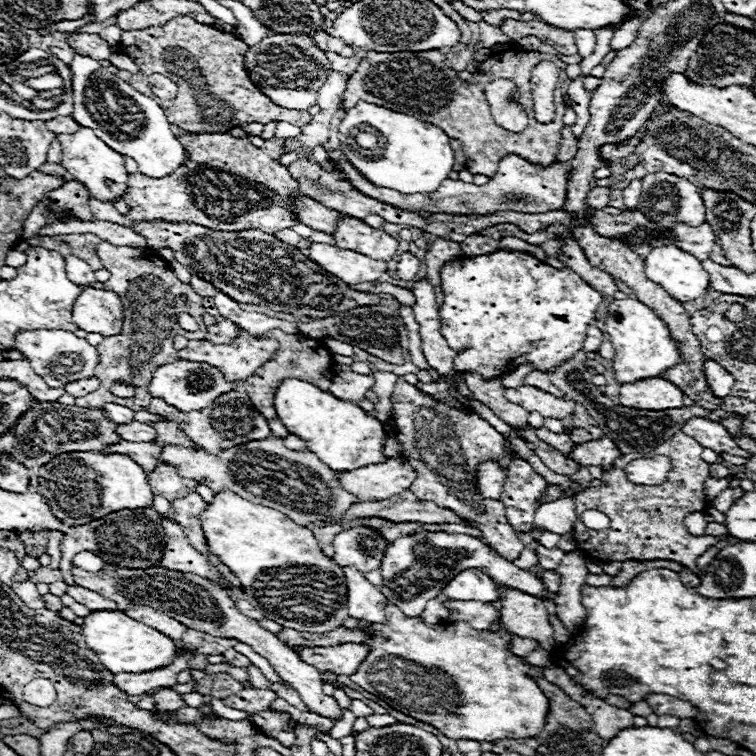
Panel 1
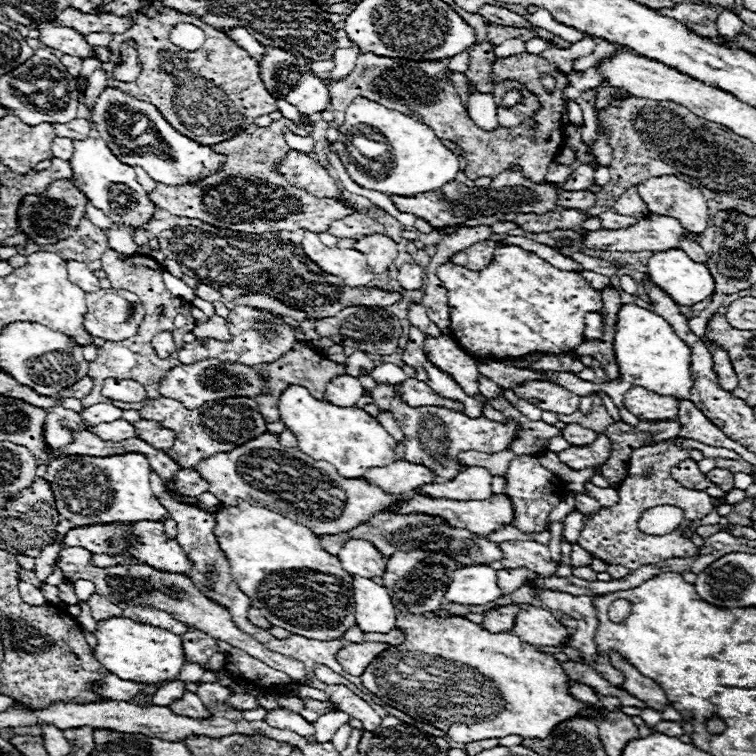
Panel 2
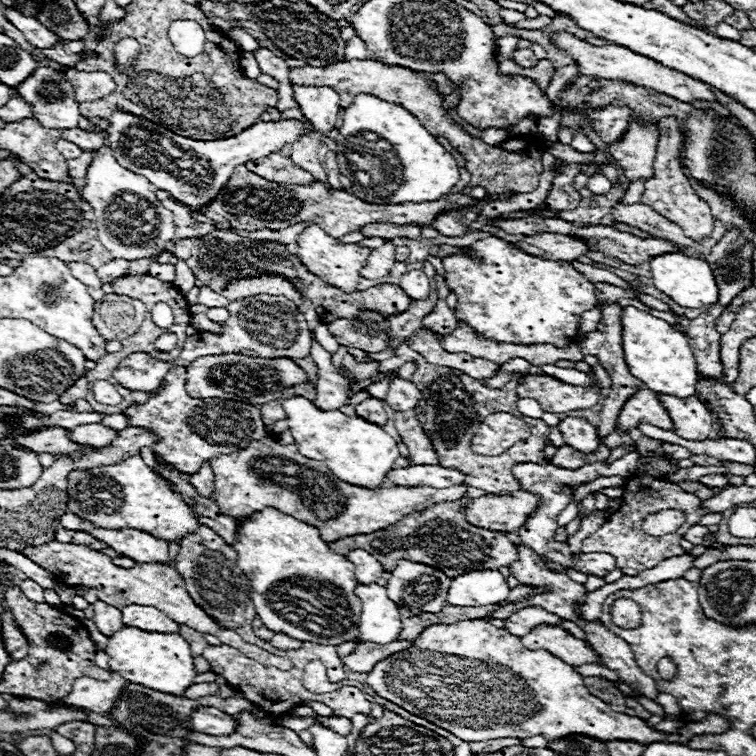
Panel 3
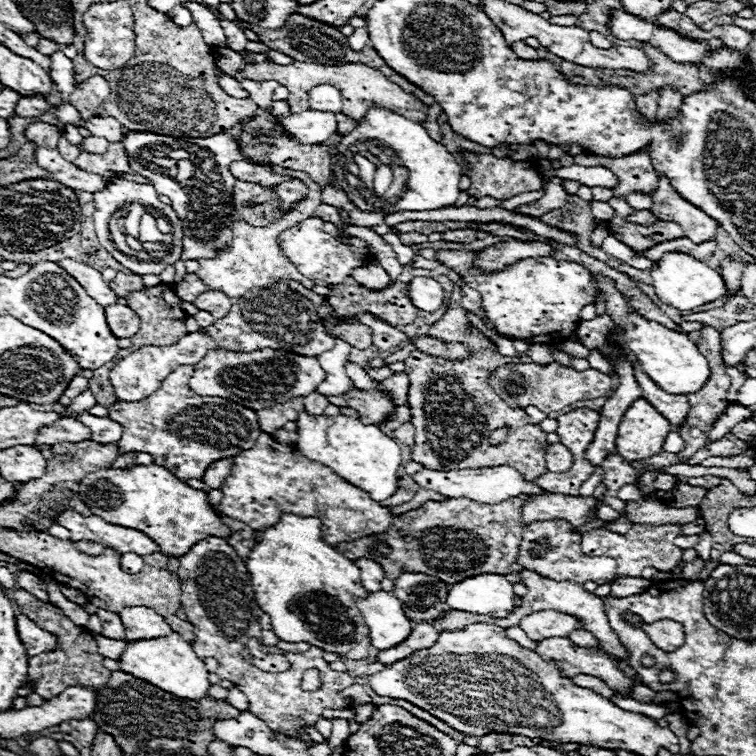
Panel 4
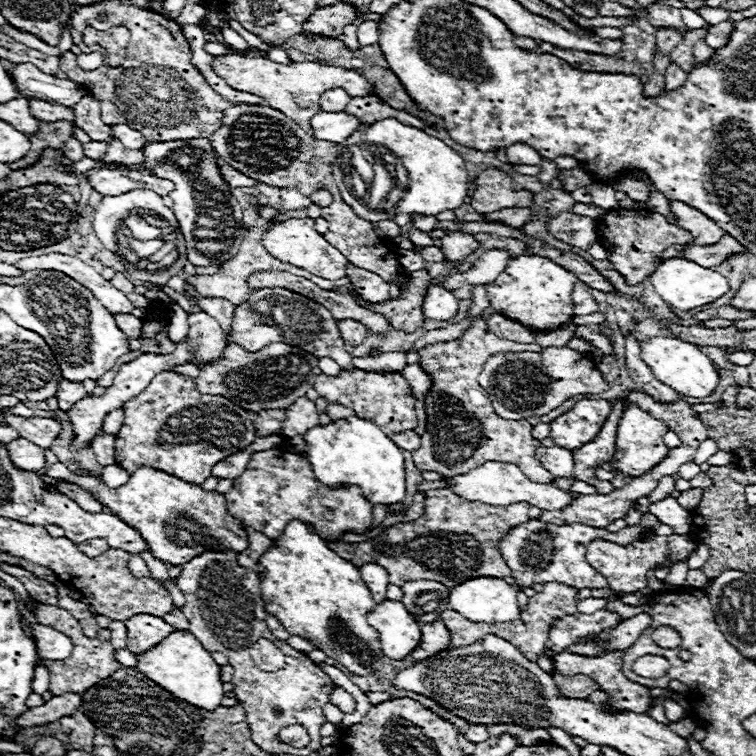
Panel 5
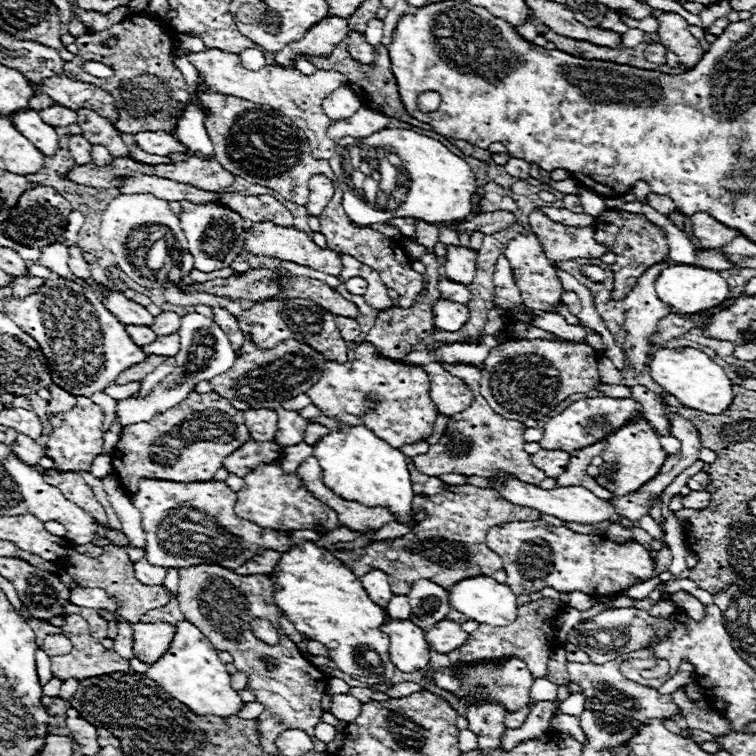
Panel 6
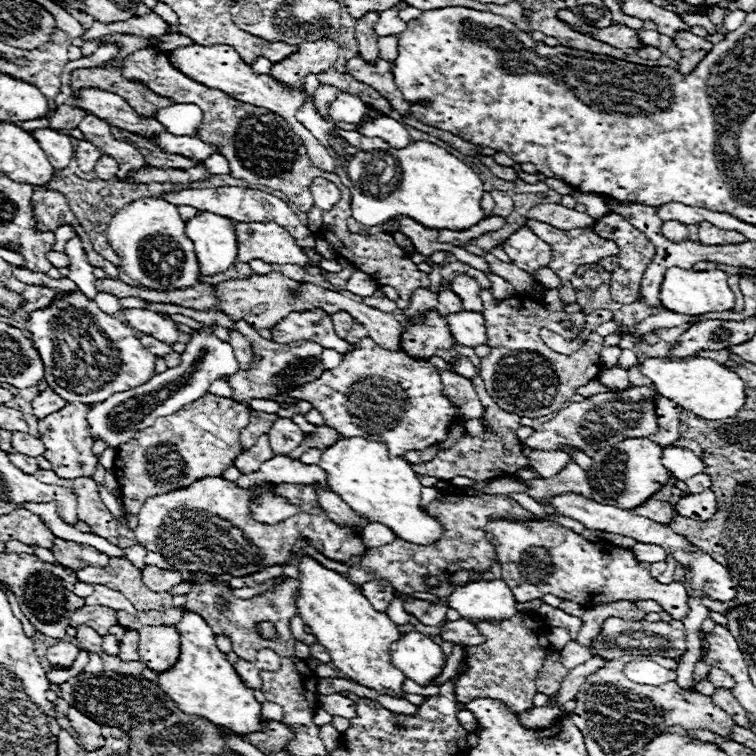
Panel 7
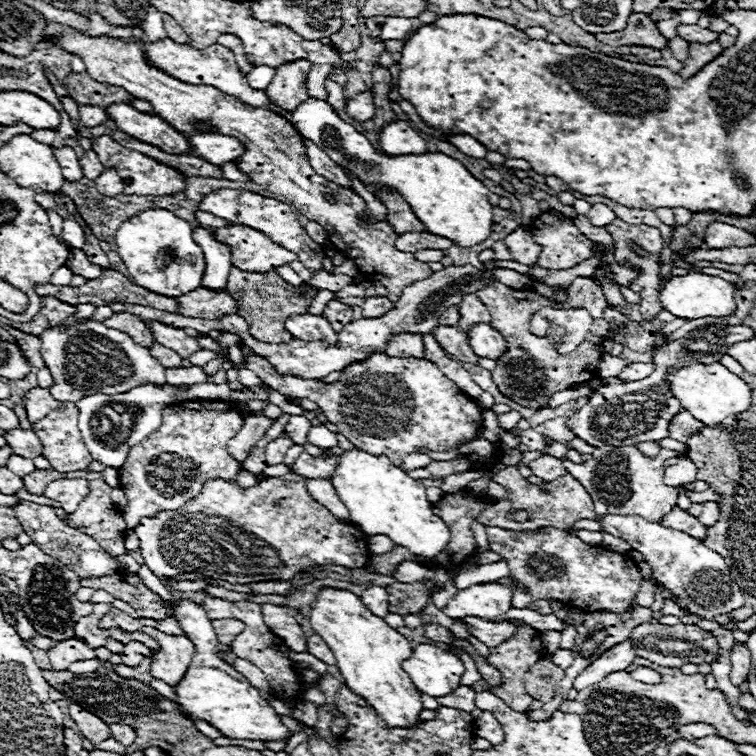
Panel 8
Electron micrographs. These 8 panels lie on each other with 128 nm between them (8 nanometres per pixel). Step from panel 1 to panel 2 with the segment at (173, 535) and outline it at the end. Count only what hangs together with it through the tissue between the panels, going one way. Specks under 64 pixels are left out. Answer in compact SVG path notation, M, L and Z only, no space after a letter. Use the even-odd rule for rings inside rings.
M136 522L132 524L136 544L128 552L142 564L166 572L186 572L192 568L184 550L176 540L168 540L162 522Z

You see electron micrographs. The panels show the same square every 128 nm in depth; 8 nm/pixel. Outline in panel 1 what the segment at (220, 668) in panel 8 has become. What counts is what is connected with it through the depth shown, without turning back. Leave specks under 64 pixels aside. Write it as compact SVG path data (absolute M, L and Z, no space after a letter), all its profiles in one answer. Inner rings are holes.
M98 610L90 612L84 618L82 634L86 644L98 654L100 662L112 672L128 672L128 674L140 674L140 672L150 672L154 668L164 668L172 664L176 658L176 642L162 632L136 622L128 618L124 612L108 612L108 610Z

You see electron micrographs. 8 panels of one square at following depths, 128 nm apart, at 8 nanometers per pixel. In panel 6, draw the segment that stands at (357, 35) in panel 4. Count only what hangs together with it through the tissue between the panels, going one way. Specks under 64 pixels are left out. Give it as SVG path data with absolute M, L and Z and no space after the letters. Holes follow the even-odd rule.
M374 18L372 22L368 22L366 34L364 34L364 38L366 38L368 44L372 44L372 46L380 44L380 40L382 40L382 26L384 26L384 22L378 20L378 18Z

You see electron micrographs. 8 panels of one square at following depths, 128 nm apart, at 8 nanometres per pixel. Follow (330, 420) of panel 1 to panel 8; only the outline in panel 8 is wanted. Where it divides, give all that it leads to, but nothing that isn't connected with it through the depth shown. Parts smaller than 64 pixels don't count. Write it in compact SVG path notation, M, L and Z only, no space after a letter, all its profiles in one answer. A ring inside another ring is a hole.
M348 450L340 456L340 462L336 466L336 474L332 478L332 484L344 502L344 506L350 512L350 522L356 524L366 536L374 534L384 534L388 536L394 544L400 544L408 548L416 558L424 560L424 564L432 564L432 558L438 556L448 540L450 540L450 530L448 526L432 512L432 504L426 500L426 488L420 484L420 480L412 480L404 470L394 466L386 456L372 456L362 450Z

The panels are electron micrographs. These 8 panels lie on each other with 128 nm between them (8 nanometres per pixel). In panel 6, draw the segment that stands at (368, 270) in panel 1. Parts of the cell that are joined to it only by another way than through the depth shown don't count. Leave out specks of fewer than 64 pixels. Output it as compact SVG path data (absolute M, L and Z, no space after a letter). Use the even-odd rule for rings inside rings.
M270 220L266 222L256 222L246 240L244 240L244 250L250 252L250 254L262 254L266 258L278 258L278 260L286 260L286 262L296 262L296 264L302 264L302 266L310 266L314 270L320 270L324 274L332 274L332 276L338 276L342 272L342 262L340 262L340 254L334 252L334 250L322 250L318 248L306 234L302 234L300 230L296 228L284 228L284 226L278 226Z

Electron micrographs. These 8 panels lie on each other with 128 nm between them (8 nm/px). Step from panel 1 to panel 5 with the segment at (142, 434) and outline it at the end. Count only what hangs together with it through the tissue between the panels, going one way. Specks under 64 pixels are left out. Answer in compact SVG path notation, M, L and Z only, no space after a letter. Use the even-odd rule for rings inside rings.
M4 414L4 422L12 424L12 428L16 428L16 432L20 432L20 436L24 436L26 440L34 442L40 448L50 448L50 444L54 442L54 438L60 434L62 426L52 420L52 418L24 418L24 416L14 416L14 414Z

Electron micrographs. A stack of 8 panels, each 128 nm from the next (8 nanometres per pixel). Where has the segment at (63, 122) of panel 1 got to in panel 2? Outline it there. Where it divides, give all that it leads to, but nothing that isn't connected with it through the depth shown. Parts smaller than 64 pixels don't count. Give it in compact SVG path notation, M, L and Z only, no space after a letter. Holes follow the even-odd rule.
M76 118L76 120L66 122L66 124L54 124L54 132L56 132L56 136L62 136L62 138L82 140L84 136L90 134L90 124L82 118Z

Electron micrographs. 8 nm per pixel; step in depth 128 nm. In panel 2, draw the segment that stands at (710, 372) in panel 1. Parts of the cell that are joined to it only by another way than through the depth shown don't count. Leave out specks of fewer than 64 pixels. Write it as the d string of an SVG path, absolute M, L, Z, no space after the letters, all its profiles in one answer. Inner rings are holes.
M710 346L710 352L712 352L712 360L714 360L714 370L718 372L722 388L724 390L736 388L738 378L736 378L736 372L734 372L732 364L730 364L728 352L724 352L724 348L720 348L720 346Z

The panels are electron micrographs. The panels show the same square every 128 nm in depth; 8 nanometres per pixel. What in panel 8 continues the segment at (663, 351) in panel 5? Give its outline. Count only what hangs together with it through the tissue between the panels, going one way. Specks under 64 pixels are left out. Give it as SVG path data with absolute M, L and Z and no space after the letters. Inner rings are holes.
M636 362L636 364L626 366L626 368L620 372L618 378L620 378L622 382L634 382L634 380L642 380L642 378L646 378L648 374L652 374L652 370L654 370L652 362L648 362L648 364ZM720 362L694 364L688 368L674 370L672 374L668 374L668 380L670 380L670 390L680 400L682 408L686 408L696 420L704 422L706 426L724 424L730 416L740 414L750 406L752 390L748 388L748 384L736 374L732 374L728 368L724 368Z

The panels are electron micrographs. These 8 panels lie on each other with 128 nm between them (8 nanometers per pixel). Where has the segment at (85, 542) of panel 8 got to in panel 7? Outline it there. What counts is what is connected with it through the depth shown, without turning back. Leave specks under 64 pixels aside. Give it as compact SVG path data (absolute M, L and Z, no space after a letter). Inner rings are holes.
M62 538L54 540L54 546L50 548L50 552L54 554L56 562L60 562L62 566L72 568L72 570L86 568L86 566L104 568L104 566L108 566L108 560L110 560L110 556L104 554L104 552L96 554L94 546L68 542L68 540L62 540Z

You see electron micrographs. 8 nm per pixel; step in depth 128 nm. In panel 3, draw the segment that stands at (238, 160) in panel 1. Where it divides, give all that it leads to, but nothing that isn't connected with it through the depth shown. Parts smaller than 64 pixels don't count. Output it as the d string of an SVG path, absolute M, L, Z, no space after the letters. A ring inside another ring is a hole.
M238 166L234 176L228 180L224 190L218 194L218 198L204 208L204 216L222 222L228 220L236 232L248 230L280 230L296 222L312 222L318 224L324 232L328 232L334 238L342 238L344 234L356 232L364 224L374 224L374 222L392 222L392 224L432 224L440 212L452 212L460 208L476 206L476 200L466 196L466 194L448 194L442 200L436 202L424 202L424 204L368 204L358 200L356 196L336 190L328 192L324 184L308 184L308 186L294 186L294 184L278 184L278 182L268 182L252 172L248 172L244 166Z

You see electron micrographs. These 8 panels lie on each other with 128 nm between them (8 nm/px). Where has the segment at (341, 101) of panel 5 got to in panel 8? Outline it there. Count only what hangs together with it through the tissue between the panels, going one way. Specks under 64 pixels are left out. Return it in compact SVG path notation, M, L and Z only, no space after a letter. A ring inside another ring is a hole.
M372 90L360 92L354 98L350 98L346 102L346 114L350 118L354 118L356 122L372 120L372 116L374 116L374 94L372 94Z

